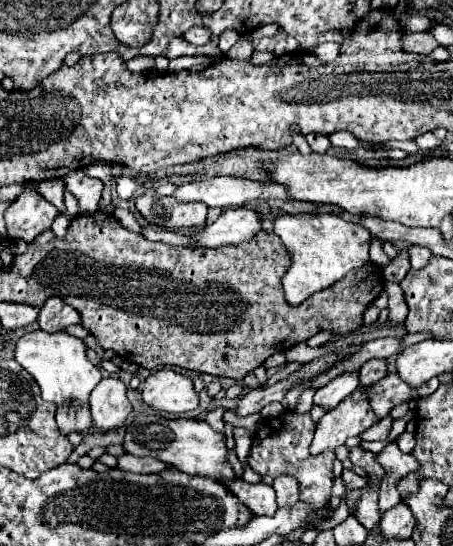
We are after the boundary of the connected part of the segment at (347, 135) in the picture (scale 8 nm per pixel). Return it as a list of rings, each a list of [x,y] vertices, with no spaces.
[[[339,131],[328,136],[331,146],[342,147],[346,149],[356,149],[359,146],[359,140],[350,132]]]

